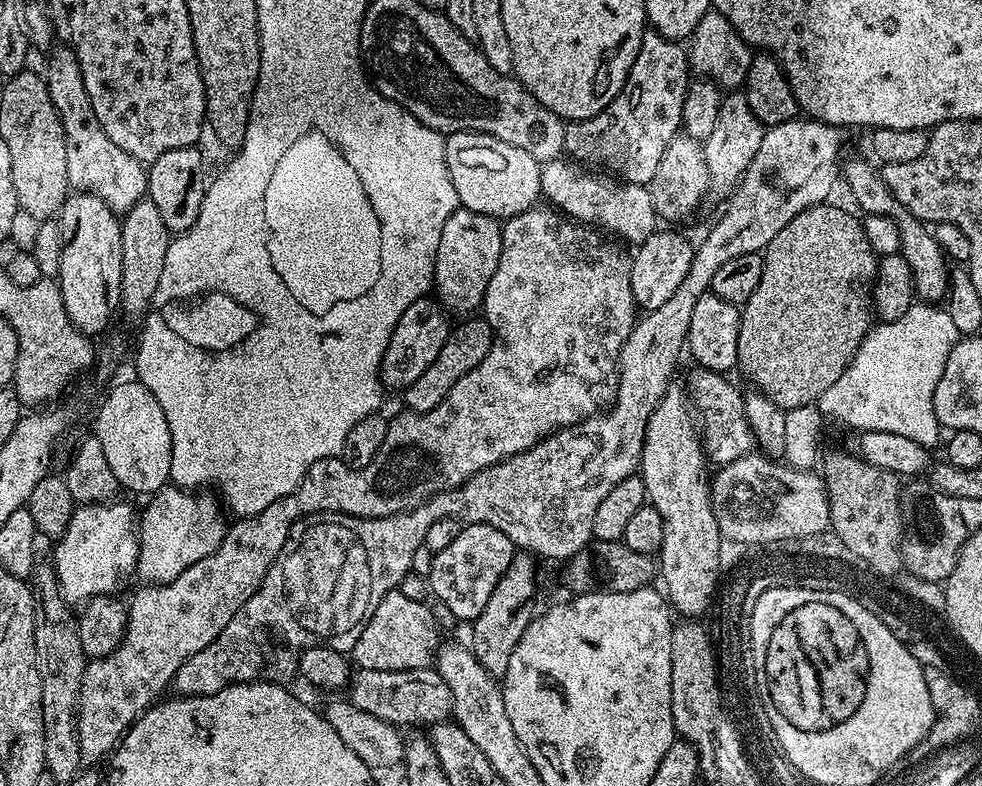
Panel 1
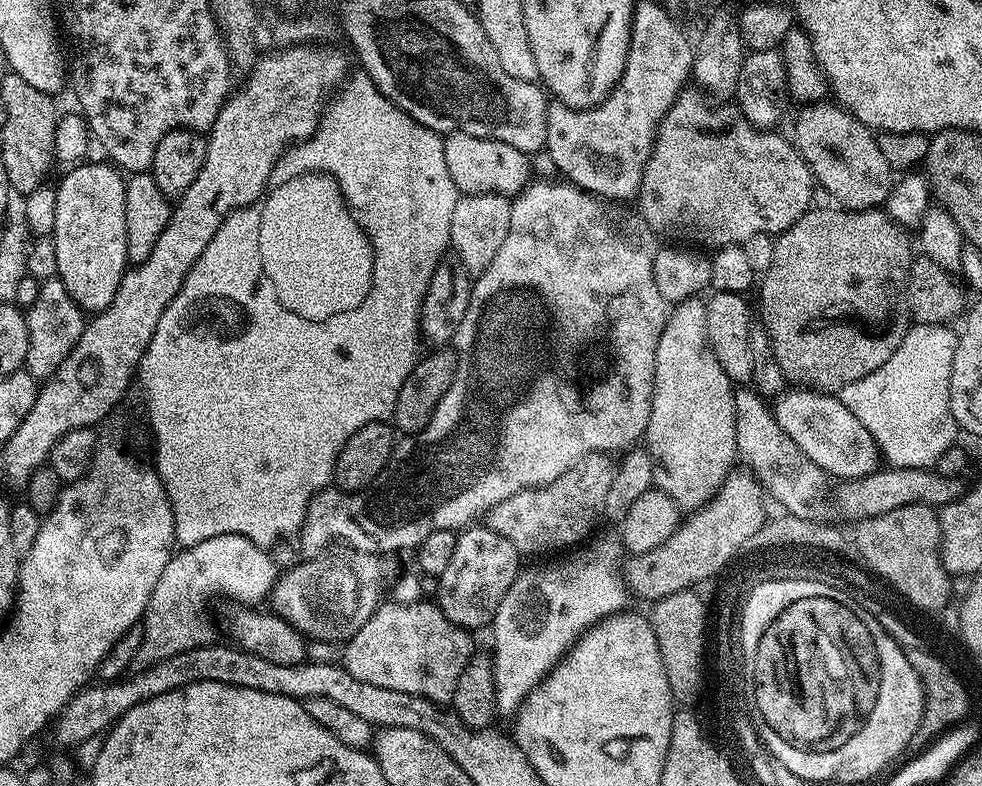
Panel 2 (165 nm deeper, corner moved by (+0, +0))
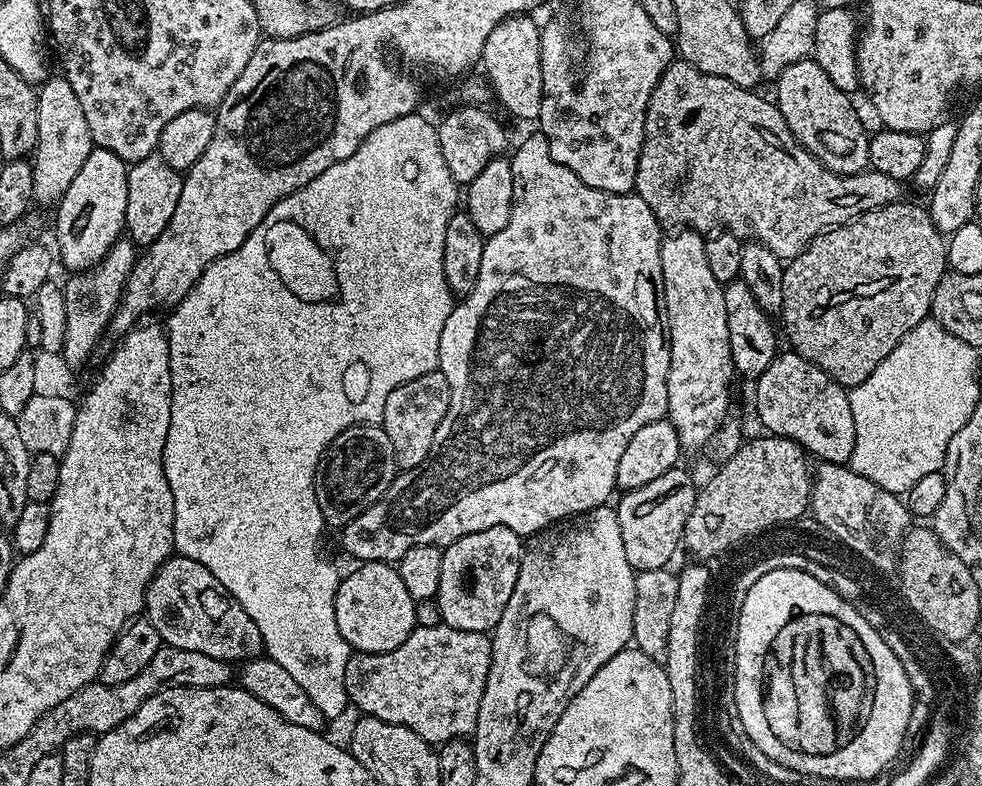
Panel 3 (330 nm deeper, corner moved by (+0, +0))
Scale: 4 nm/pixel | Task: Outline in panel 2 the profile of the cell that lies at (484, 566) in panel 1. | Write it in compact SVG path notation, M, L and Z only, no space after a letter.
M469 526L457 535L454 554L438 578L438 606L450 622L469 630L487 629L491 625L498 602L502 602L506 590L510 590L510 582L514 582L522 567L521 553L502 534L494 534L487 526L476 527Z

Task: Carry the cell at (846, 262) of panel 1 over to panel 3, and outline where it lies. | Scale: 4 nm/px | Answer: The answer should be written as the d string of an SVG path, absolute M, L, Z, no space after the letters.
M904 203L887 204L854 218L848 224L829 228L827 232L822 232L813 238L806 246L806 250L802 250L802 254L798 254L784 265L783 335L784 332L788 335L788 340L792 343L789 344L791 351L797 352L802 358L806 358L810 362L814 362L814 366L818 366L823 372L830 374L830 378L834 378L834 382L838 382L846 390L851 390L854 386L866 382L866 378L870 378L870 374L874 374L874 370L878 370L878 366L887 358L890 350L894 350L894 346L898 346L898 342L902 342L902 338L906 338L906 334L910 334L910 330L914 330L914 326L918 326L923 320L929 319L934 290L938 290L938 282L944 277L944 273L949 271L945 233L940 232L938 226L934 226L927 207L923 203Z

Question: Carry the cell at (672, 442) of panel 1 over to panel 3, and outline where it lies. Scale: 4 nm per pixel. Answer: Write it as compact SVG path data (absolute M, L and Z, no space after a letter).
M676 230L673 236L665 235L660 241L662 258L662 286L664 287L664 319L670 350L668 391L668 415L666 419L678 430L681 449L704 448L711 445L712 438L721 424L729 419L728 387L732 384L734 369L730 354L730 326L726 326L725 285L714 278L706 262L705 237L691 230Z

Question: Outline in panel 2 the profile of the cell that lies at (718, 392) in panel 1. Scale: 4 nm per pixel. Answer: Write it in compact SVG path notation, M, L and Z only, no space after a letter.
M748 386L735 389L734 402L734 434L736 435L736 455L745 460L753 476L759 480L761 487L769 497L772 496L784 507L783 511L800 519L820 522L830 512L830 477L790 439L790 434L782 430L776 421L776 413L766 405L765 397Z

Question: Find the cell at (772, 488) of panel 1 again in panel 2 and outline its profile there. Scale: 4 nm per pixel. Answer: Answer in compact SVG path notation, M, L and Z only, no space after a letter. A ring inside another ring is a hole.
M881 467L864 476L861 480L845 480L834 492L834 512L842 519L851 522L865 520L868 516L890 514L890 510L898 510L902 506L921 504L927 508L941 509L946 504L959 500L966 491L963 479L954 476L943 476L926 468L894 468ZM837 506L837 508L836 508Z

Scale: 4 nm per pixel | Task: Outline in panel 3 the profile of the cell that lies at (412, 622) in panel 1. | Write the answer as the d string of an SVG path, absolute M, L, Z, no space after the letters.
M446 623L416 627L404 643L388 653L353 651L346 662L346 694L351 707L382 722L401 724L418 734L427 744L439 746L448 740L468 738L475 733L478 706L492 662L492 637L482 632L451 628Z

